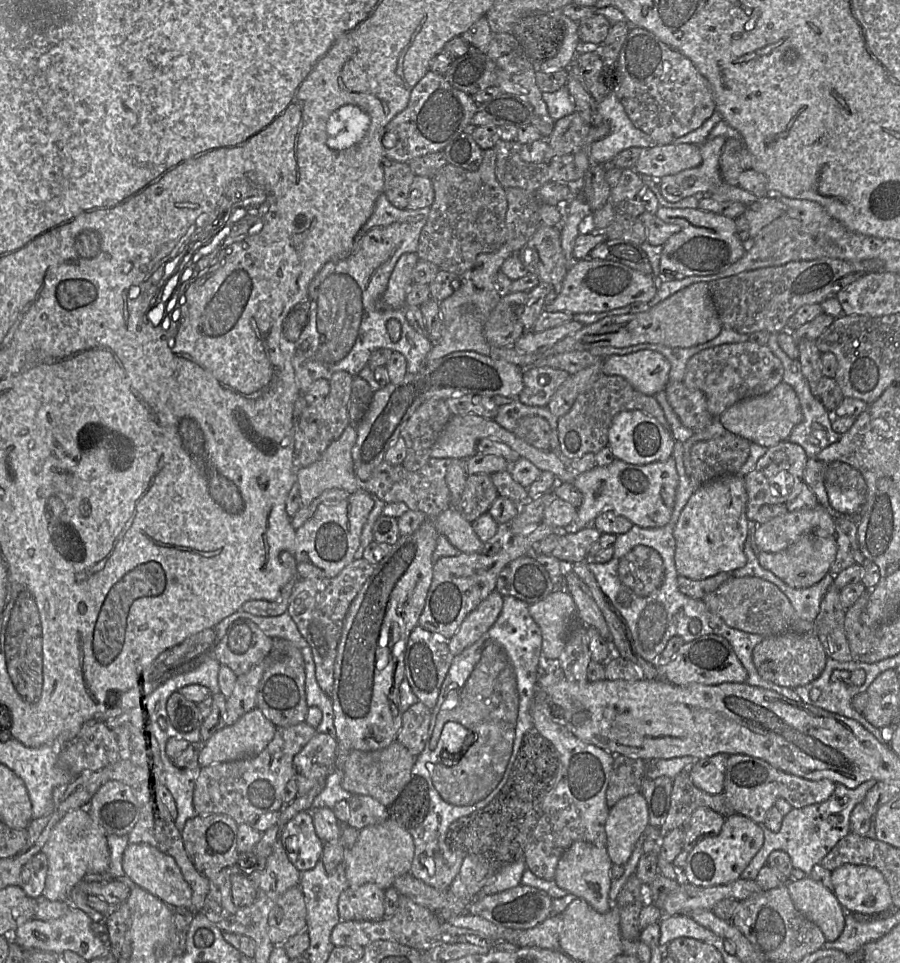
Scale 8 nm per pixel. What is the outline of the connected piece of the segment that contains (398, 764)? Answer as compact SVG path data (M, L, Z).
M397 741L376 751L352 750L344 761L342 787L352 795L369 795L388 808L394 803L404 787L413 777L411 771L416 762L416 757L417 756L412 755L405 746Z

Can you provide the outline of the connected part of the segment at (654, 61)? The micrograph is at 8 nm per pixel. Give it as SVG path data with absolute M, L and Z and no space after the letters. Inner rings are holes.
M630 27L616 63L614 91L633 125L647 134L655 145L672 144L677 138L700 127L715 111L709 82L684 55L672 49L652 32Z

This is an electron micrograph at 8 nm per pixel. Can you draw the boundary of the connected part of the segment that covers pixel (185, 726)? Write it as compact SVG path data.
M180 691L171 694L166 710L172 726L181 732L199 728L203 721L198 705L184 697Z

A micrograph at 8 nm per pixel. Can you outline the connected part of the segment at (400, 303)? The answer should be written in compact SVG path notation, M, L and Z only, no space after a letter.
M417 253L403 254L395 264L386 291L379 299L382 309L400 309L406 306L406 295L413 284L412 272L419 257Z

